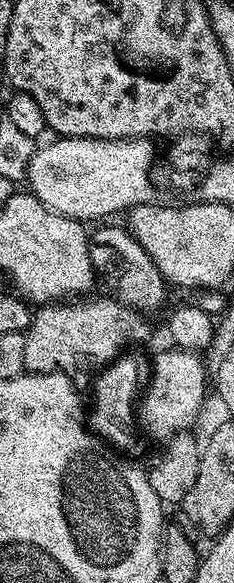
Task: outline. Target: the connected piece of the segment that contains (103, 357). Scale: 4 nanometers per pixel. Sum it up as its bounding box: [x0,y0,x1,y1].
[25,295,151,382]

